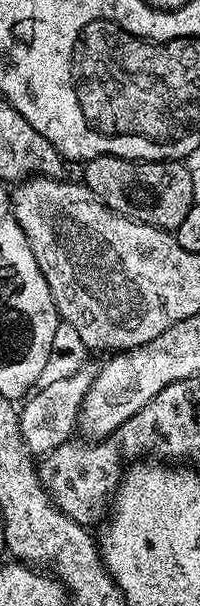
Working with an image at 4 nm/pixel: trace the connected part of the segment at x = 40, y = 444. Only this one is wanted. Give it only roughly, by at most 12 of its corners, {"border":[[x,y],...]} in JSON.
{"border":[[94,365],[40,385],[18,411],[32,455],[72,441]]}

